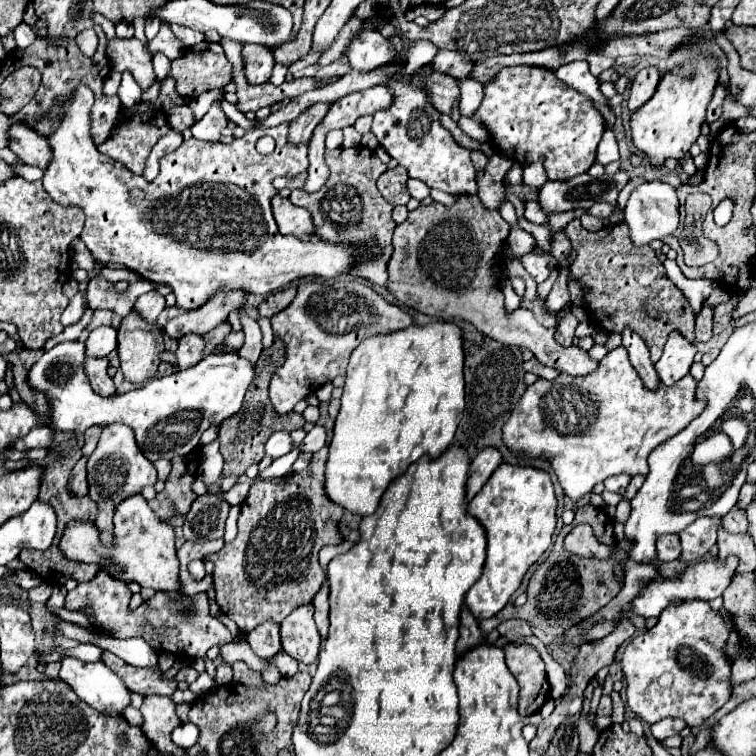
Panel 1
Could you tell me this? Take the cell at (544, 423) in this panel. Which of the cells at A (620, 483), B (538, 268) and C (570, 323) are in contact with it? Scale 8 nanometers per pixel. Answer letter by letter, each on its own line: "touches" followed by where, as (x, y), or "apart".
A: touches (617, 474)
B: apart
C: apart

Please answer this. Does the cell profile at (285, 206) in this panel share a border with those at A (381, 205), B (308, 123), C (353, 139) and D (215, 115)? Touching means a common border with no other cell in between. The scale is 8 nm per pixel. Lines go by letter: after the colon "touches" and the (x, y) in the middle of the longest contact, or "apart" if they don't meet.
A: touches (305, 209)
B: apart
C: apart
D: apart

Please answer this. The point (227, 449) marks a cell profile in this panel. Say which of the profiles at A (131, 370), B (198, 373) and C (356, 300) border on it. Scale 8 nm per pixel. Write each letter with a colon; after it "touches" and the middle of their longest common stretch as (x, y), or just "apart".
A: apart
B: touches (243, 398)
C: touches (272, 377)

